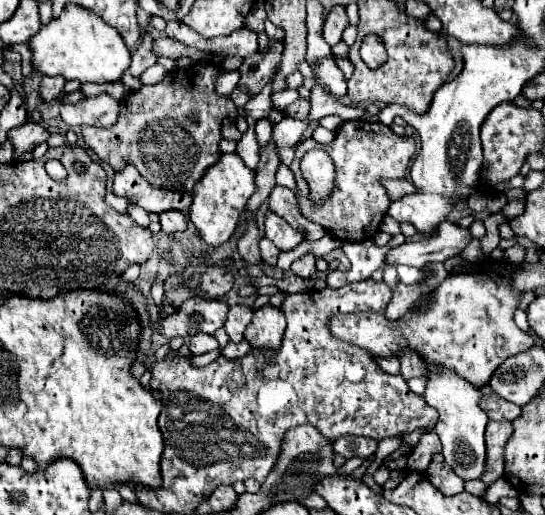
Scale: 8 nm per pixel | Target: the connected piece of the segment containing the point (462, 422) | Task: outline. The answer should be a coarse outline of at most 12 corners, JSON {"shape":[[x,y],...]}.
{"shape":[[427,365],[425,401],[439,411],[445,463],[481,479],[487,415],[481,391]]}

